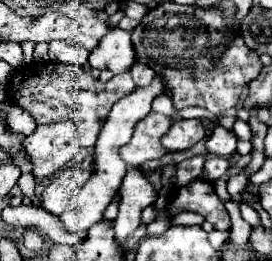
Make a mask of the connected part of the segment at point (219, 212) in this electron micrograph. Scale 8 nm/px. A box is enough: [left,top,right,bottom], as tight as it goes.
[166,177,230,231]

